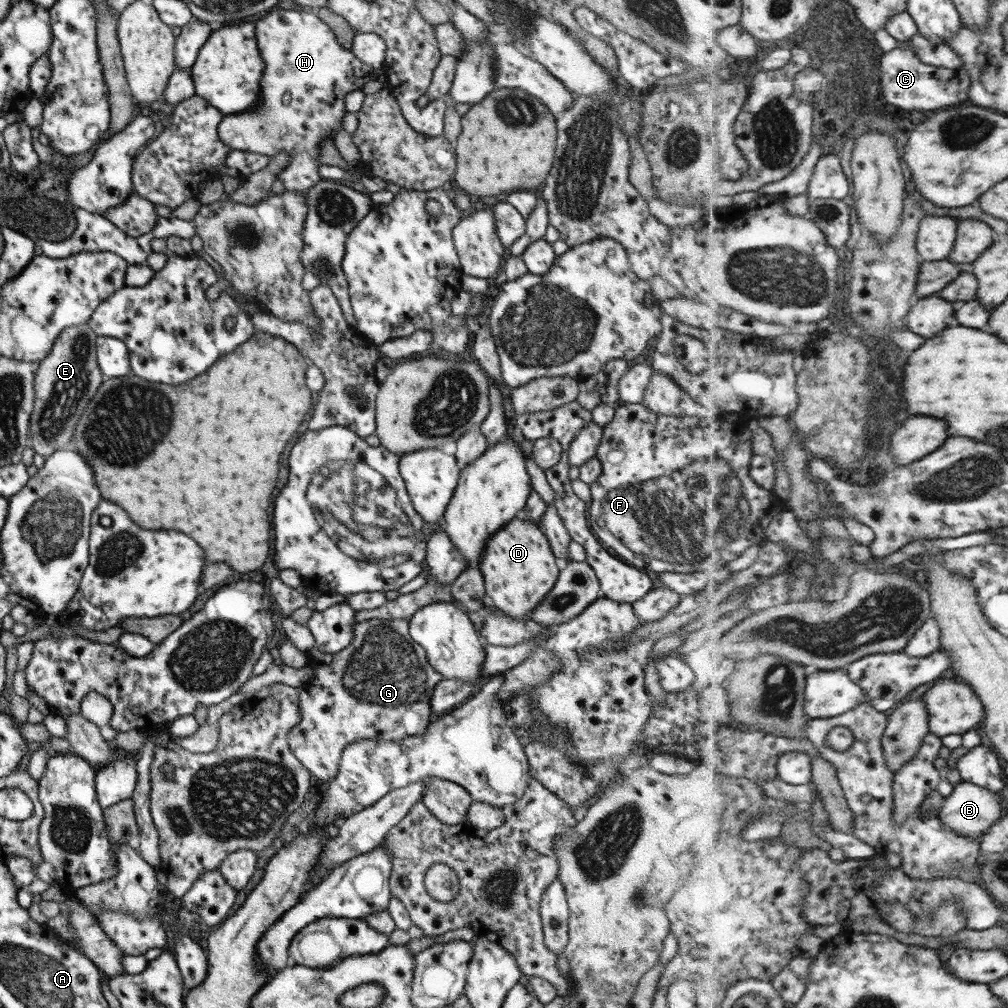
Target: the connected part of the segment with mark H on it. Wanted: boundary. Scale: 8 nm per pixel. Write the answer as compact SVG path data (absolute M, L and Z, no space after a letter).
M278 6L272 8L254 24L255 39L259 55L263 59L263 72L259 80L259 104L247 112L223 115L217 123L217 136L231 150L245 151L249 155L271 157L279 152L289 156L287 165L277 173L276 178L283 182L287 192L305 192L317 184L320 163L317 161L323 140L332 137L341 128L341 118L345 114L344 96L348 92L360 90L371 79L376 78L377 70L361 62L350 49L341 47L335 41L331 28L310 9Z

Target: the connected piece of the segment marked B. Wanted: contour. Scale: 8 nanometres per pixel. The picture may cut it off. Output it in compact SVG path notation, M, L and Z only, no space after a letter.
M964 781L954 788L954 792L945 798L944 805L939 809L939 818L953 832L959 832L967 838L982 838L982 836L1002 818L1007 811L1001 797L981 786Z

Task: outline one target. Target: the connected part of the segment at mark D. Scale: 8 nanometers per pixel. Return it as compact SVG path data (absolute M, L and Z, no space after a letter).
M515 518L487 540L478 570L488 603L512 619L521 619L553 588L559 567L540 528L527 519Z

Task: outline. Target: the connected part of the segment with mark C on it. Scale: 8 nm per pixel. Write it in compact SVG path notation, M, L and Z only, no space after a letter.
M918 39L903 42L883 56L883 90L891 104L903 110L939 110L958 105L969 98L971 77L962 69L925 64L918 51Z

